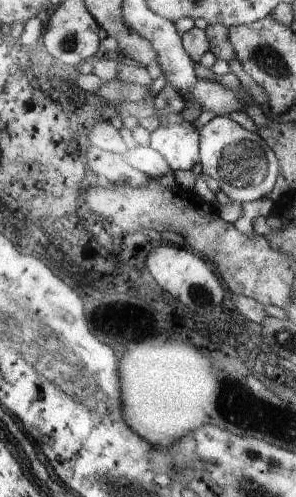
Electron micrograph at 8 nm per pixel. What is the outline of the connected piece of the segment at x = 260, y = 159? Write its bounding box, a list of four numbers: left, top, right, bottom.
[197,116,279,204]

